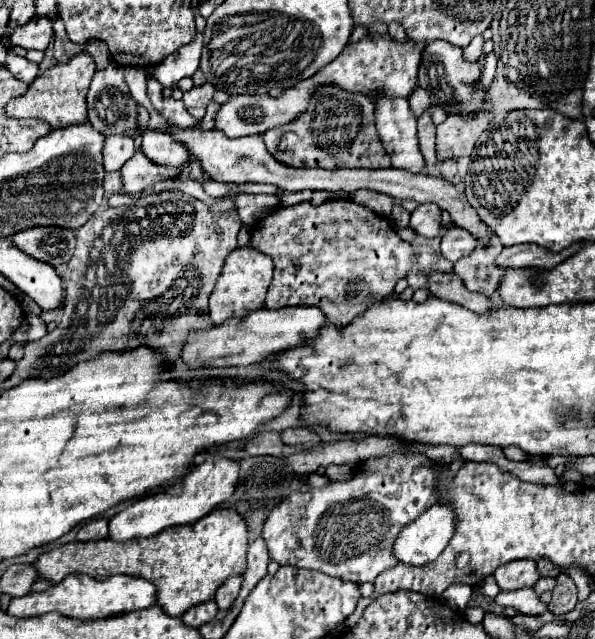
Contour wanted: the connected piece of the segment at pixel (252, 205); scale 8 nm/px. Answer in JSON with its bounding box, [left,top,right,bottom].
[234,194,278,226]

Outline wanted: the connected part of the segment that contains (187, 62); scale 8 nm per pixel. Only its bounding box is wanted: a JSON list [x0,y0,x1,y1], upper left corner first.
[154,32,202,86]

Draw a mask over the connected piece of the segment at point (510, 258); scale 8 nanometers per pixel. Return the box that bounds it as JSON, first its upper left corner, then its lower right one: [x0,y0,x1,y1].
[496,244,562,268]

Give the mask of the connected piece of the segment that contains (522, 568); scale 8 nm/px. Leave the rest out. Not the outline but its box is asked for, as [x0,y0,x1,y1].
[494,560,540,591]

